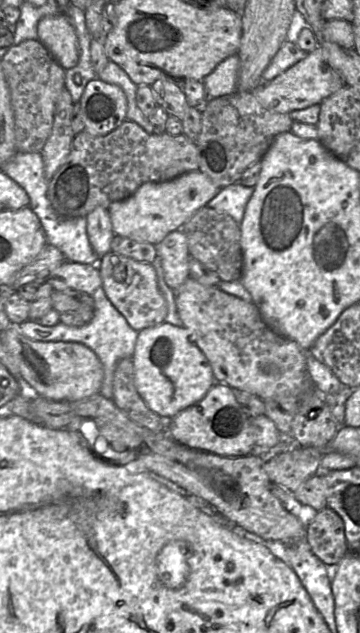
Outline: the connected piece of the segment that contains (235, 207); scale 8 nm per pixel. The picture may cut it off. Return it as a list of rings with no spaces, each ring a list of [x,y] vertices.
[[[236,183],[221,189],[218,195],[207,204],[207,207],[231,216],[241,226],[253,192],[254,187],[245,187]]]

